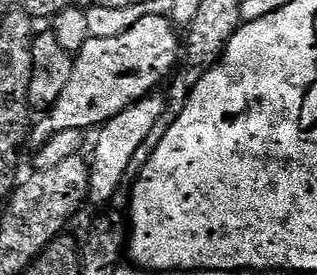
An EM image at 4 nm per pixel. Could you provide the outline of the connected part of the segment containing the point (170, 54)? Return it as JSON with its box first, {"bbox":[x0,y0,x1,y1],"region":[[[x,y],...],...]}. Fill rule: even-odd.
{"bbox":[31,16,179,145],"region":[[[144,16],[135,26],[118,36],[90,38],[73,62],[73,81],[63,90],[61,97],[52,101],[49,116],[36,121],[31,137],[34,145],[46,144],[55,134],[63,130],[80,128],[96,129],[119,114],[128,104],[142,100],[154,91],[153,88],[179,60],[179,52],[173,48],[161,48],[160,16]]]}

